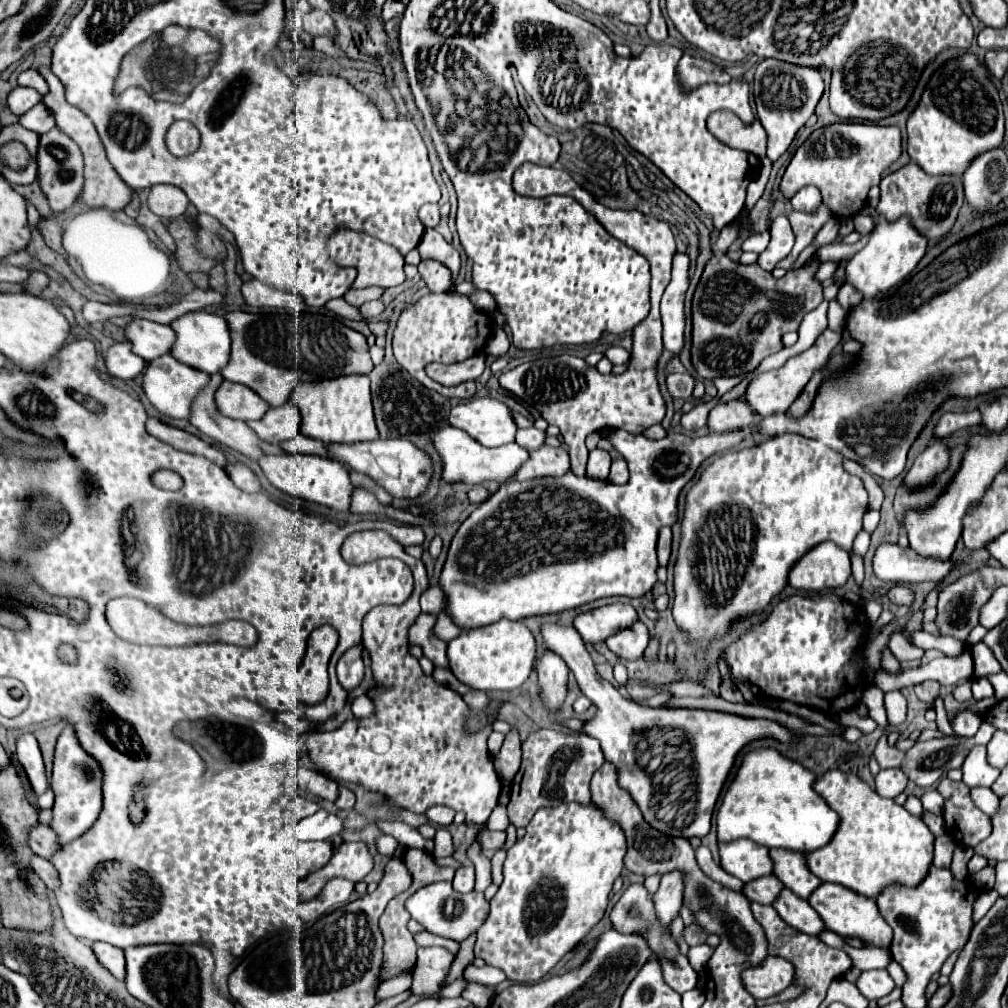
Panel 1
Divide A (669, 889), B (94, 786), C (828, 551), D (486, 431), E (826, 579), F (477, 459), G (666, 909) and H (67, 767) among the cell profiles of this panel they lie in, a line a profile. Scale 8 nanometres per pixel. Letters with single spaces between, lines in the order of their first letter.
A G
B H
C E
D
F

